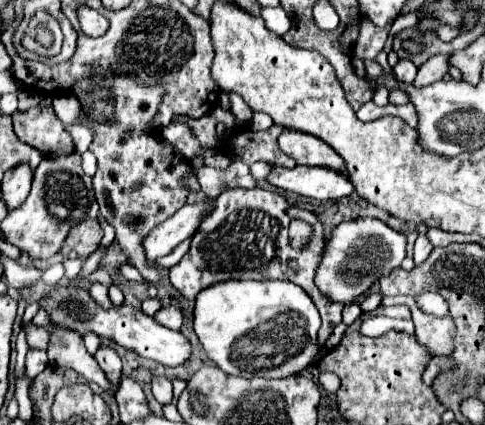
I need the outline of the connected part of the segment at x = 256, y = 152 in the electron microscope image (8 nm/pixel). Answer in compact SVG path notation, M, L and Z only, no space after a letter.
M273 124L265 132L251 132L251 130L240 130L231 138L231 158L245 158L247 164L253 162L267 162L271 166L283 166L283 168L293 168L295 162L287 154L283 154L277 146L277 136L281 134L281 126Z

